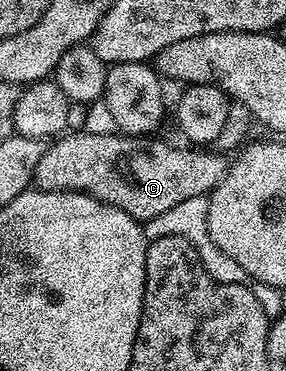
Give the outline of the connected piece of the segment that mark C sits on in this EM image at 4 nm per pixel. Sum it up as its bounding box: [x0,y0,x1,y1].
[34,131,229,223]

